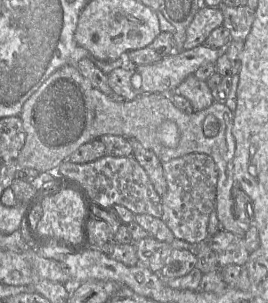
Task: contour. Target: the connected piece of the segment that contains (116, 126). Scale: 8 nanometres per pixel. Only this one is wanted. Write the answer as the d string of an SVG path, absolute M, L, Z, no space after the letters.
M65 65L52 73L44 83L25 101L20 118L26 140L18 155L18 168L33 168L38 172L55 172L59 165L84 143L103 135L119 135L137 139L143 147L153 151L163 163L191 153L204 153L211 156L218 168L216 212L221 228L239 237L245 237L249 225L241 225L236 218L234 199L234 154L236 141L233 135L234 112L226 105L215 101L210 107L191 114L178 109L169 94L143 93L133 100L111 97L85 78L76 65Z

